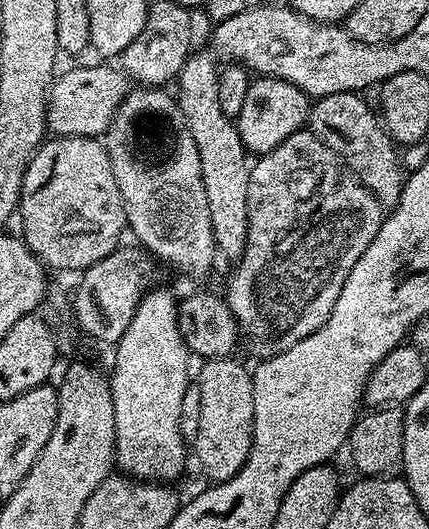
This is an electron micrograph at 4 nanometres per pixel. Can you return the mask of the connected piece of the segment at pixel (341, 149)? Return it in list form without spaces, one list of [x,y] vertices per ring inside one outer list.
[[[354,91],[318,96],[309,107],[309,129],[339,155],[344,165],[363,182],[369,193],[375,195],[383,208],[394,209],[403,192],[405,168],[395,140],[387,134],[372,104],[370,107],[363,98],[362,94]]]

